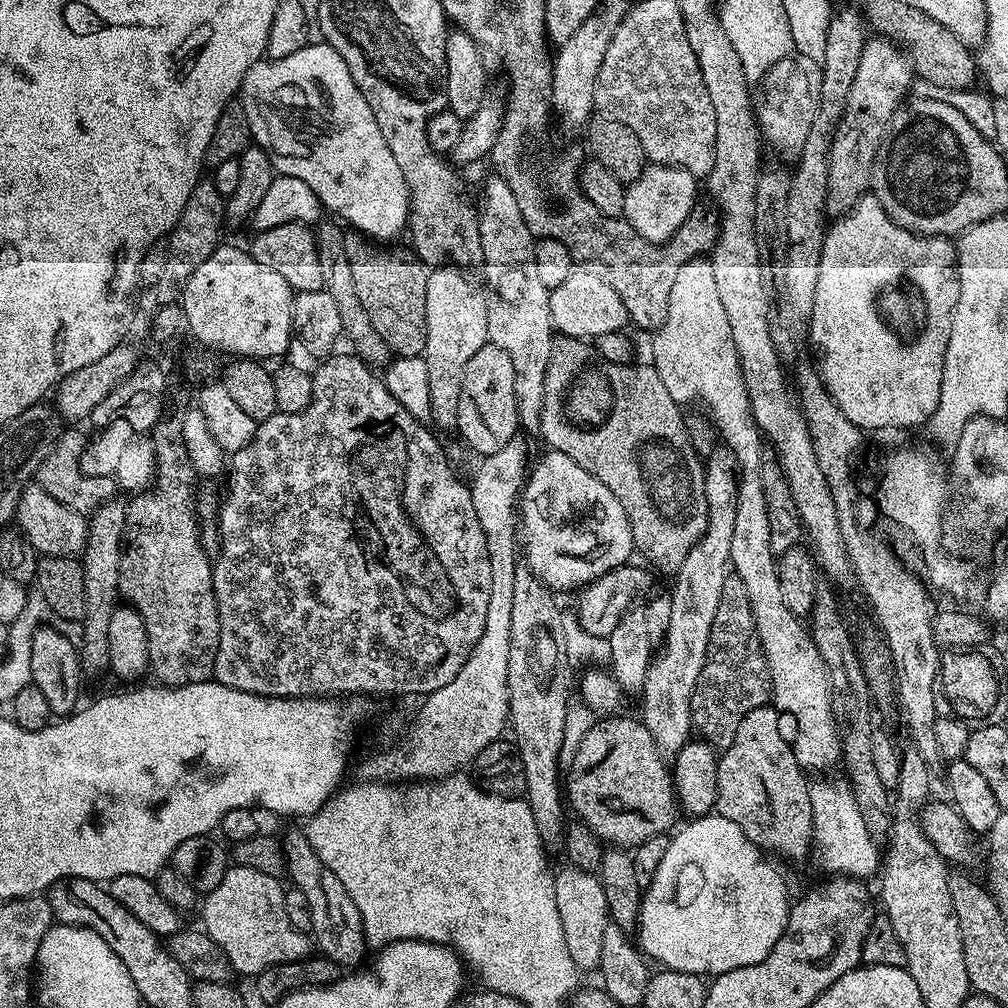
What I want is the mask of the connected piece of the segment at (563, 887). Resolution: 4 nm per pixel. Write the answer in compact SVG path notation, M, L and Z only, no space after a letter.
M564 866L555 873L554 902L558 902L558 918L562 918L562 934L566 934L566 948L570 958L581 971L597 969L602 952L602 934L610 922L606 906L606 890L595 872L584 872L582 869Z

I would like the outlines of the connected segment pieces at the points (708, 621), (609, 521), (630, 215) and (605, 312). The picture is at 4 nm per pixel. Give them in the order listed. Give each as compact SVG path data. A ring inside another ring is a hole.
M713 451L707 457L704 474L704 501L708 507L704 535L674 573L676 585L670 589L670 626L649 666L642 689L644 725L646 730L650 730L650 738L654 738L658 750L668 758L675 757L676 752L682 750L693 731L692 695L698 686L702 666L708 661L710 626L714 626L718 598L722 598L722 586L730 575L730 538L734 534L737 499L738 469L732 453Z
M545 451L540 465L533 467L526 478L522 493L522 552L528 555L527 567L548 588L580 590L600 575L629 563L634 556L632 527L622 502L594 478L574 458L561 452Z
M668 164L645 167L639 178L624 189L623 219L651 244L667 244L688 221L692 209L697 207L696 184L697 177L691 176L684 168L672 168Z
M576 268L562 282L549 291L553 329L561 335L583 340L595 340L602 334L623 331L629 325L624 299L609 283L596 275Z

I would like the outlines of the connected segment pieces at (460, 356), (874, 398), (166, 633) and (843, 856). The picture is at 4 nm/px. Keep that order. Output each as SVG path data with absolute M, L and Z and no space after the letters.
M436 266L428 273L426 282L426 346L422 353L429 378L431 419L444 428L455 429L458 418L458 398L462 394L462 378L466 378L466 366L488 339L488 302L485 293L464 276L460 266Z
M865 194L856 201L854 207L843 213L836 225L829 227L824 234L822 258L818 266L818 290L814 310L810 317L812 323L812 340L820 351L818 371L832 400L860 429L868 428L916 428L919 424L927 425L932 415L938 410L938 398L942 394L942 366L946 358L946 346L950 342L952 315L958 306L960 293L960 275L956 265L956 246L951 239L943 236L921 236L905 228L900 228L882 210L875 195Z
M165 411L158 423L150 429L153 448L156 450L156 474L154 486L133 495L127 501L126 543L120 567L120 594L131 607L136 608L146 622L146 634L150 642L151 675L156 675L161 685L177 688L213 679L214 658L218 654L220 619L212 581L213 561L208 560L200 545L200 524L196 521L196 500L192 491L198 477L188 460L186 438L182 438L184 412Z
M828 778L817 779L820 781L818 781L817 784L815 781L815 783L813 783L808 789L808 793L810 794L810 810L812 811L812 843L814 845L814 852L817 852L817 854L820 855L821 866L824 867L826 871L828 871L828 874L839 874L849 878L865 878L864 876L872 875L872 877L875 877L882 864L882 852L878 847L877 841L874 841L870 838L870 830L866 830L866 822L862 822L862 813L858 811L858 806L854 802L851 787L849 787L849 785L844 782L841 782L841 784L835 784L835 782L832 780L824 779Z

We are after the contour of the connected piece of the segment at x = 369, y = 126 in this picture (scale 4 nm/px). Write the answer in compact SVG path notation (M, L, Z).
M309 42L302 50L298 50L298 54L290 54L290 58L261 62L249 70L238 93L238 103L244 109L244 117L248 123L248 135L254 141L255 147L261 148L270 158L272 169L277 174L290 178L300 178L302 182L306 182L310 189L314 190L314 194L320 199L323 207L333 217L339 218L345 225L351 226L355 231L371 238L373 241L395 241L392 239L399 232L403 233L408 227L410 211L408 184L404 181L404 175L390 150L390 146L386 146L386 138L382 138L382 130L378 130L378 122L374 118L374 110L370 110L370 102L366 102L366 98L362 98L362 90L358 90L358 86L350 74L350 66L346 66L346 62L342 62L342 54L338 54L338 50L334 50L327 42L319 43Z

